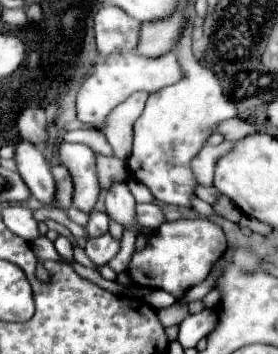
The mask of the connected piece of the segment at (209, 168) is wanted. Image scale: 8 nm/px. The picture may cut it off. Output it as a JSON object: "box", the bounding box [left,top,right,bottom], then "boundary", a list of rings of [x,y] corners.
{"box":[192,140,233,187],"boundary":[[[224,140],[224,142],[218,144],[218,146],[206,144],[206,146],[198,152],[198,156],[192,160],[192,170],[194,170],[194,174],[196,174],[196,178],[198,178],[198,182],[200,182],[202,186],[209,187],[213,185],[216,160],[222,158],[222,154],[228,154],[232,148],[233,143]]]}

